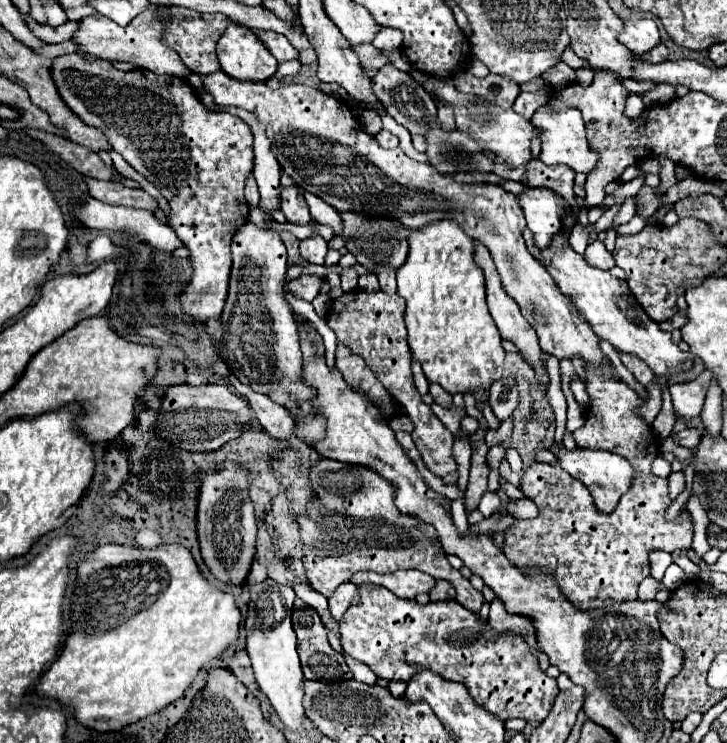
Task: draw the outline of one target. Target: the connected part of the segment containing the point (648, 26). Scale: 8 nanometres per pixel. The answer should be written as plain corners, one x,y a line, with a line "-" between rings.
634,19
624,21
624,31
618,35
618,41
630,51
642,55
660,43
660,33
652,19

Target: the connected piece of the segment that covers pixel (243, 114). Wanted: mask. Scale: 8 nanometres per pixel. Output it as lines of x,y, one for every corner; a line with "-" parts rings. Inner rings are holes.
209,93
202,95
201,101
210,109
218,109
218,111
236,115
244,123
250,125
250,131
254,135
254,171
252,173
260,189
260,209
266,221
272,221
272,211
280,209
280,167
278,167
278,161
274,159
274,153
270,151
270,137
266,135
264,123
260,123
256,115
244,109
216,105

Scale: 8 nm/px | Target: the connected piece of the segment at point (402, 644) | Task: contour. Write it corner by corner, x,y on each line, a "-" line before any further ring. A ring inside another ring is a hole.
362,585
362,591
352,601
344,619
340,621
340,643
348,655
366,663
382,679
402,679
408,681
420,667
430,667
434,673
450,681
460,681
468,687
472,699
486,711
494,713
502,721
520,717
526,721
542,721
552,709
558,695
556,679
548,677
540,667
538,659
530,655
530,647
522,641
522,635
514,633
494,633
488,621
480,613
468,611
458,601
430,601
420,605
418,601
400,599
392,591
382,587

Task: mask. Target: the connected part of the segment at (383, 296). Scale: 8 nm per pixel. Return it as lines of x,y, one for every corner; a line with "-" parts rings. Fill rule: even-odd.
350,291
336,297
328,311
328,327
336,333
338,343
352,349
352,353
360,355
366,365
372,369
376,379
388,389
388,393
402,405
408,419
414,423
412,439
424,465
436,475
444,477
448,473
456,473
458,465
452,455
454,435
444,427
444,423
432,413
432,409
422,401
420,393
414,387
412,371
410,371
410,347
406,343
406,327
404,322
404,299
394,293
388,295
384,291
368,293
368,291

